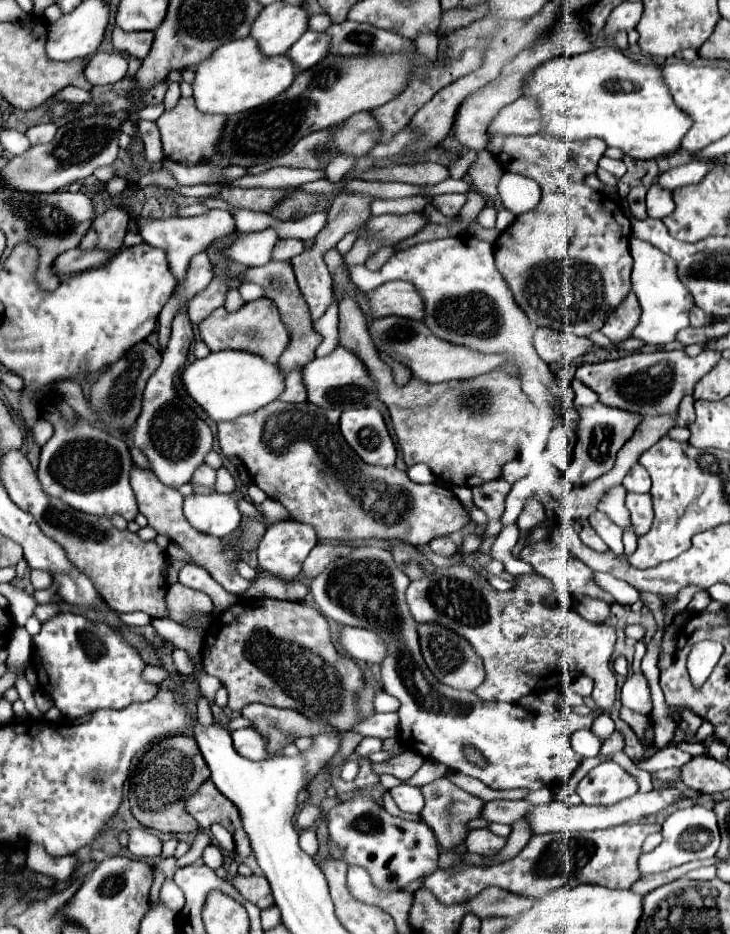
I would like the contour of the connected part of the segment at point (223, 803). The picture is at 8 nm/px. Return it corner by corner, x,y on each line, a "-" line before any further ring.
208,779
204,781
194,795
186,799
186,813
192,815
202,829
208,829
212,823
224,825
236,841
236,851
244,859
252,853
248,837
244,835
240,815
236,815
236,807
224,799
224,795
216,789
216,785

